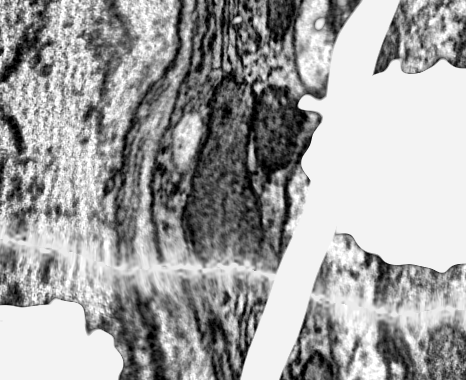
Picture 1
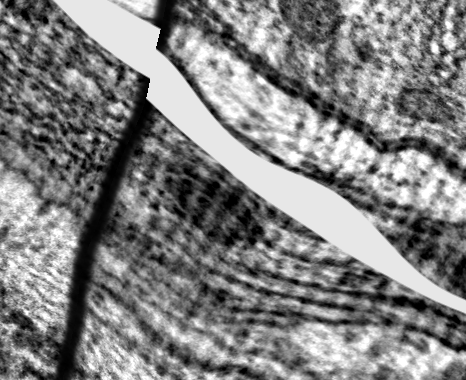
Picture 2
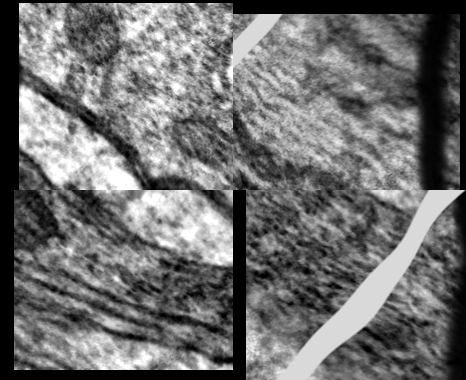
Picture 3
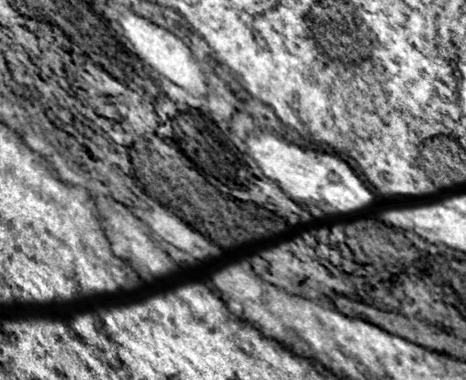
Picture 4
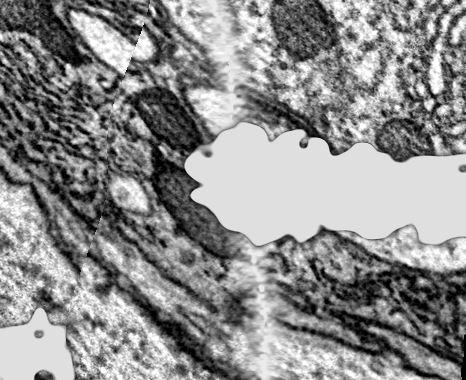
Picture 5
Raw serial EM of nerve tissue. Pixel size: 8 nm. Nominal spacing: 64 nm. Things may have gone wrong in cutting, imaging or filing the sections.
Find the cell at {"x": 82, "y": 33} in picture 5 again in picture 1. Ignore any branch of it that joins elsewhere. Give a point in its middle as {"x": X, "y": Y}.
{"x": 313, "y": 43}

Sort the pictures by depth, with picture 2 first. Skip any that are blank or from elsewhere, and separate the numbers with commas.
2, 3, 5, 1, 4

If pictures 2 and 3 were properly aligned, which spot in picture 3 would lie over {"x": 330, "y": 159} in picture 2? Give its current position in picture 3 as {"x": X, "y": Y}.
{"x": 91, "y": 185}

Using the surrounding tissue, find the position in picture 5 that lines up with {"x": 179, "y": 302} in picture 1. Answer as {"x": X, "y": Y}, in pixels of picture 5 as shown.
{"x": 232, "y": 326}

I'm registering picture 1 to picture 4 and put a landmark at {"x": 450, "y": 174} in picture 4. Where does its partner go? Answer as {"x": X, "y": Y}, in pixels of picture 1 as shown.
{"x": 446, "y": 371}

